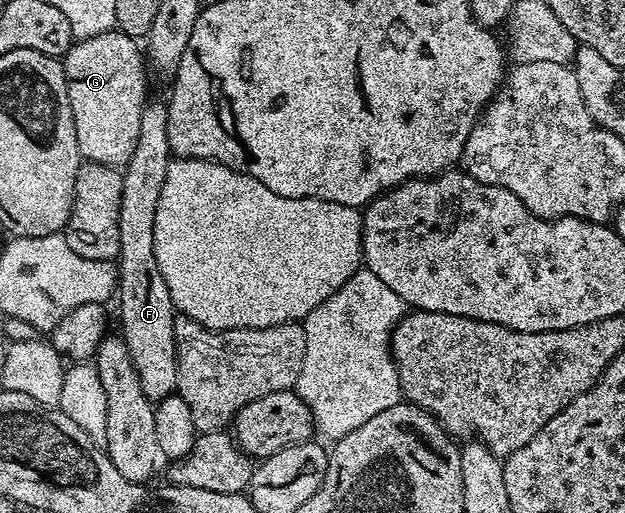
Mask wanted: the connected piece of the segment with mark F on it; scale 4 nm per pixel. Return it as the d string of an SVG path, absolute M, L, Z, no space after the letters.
M151 98L146 106L142 108L142 116L140 117L140 137L136 137L136 150L132 153L132 157L124 164L122 171L122 192L120 193L120 249L118 250L118 258L116 266L118 270L118 284L116 290L116 302L118 301L118 315L122 318L122 328L120 334L126 343L128 353L132 357L132 365L136 369L136 377L140 379L140 389L144 391L144 397L148 397L152 401L166 399L175 394L178 389L178 354L176 353L176 337L174 336L174 321L176 312L174 310L174 302L168 293L168 285L164 285L164 273L160 273L160 265L156 265L156 249L154 248L154 225L156 217L156 205L160 199L160 189L164 187L164 173L168 173L168 165L172 158L170 150L170 142L168 141L168 106L158 99Z

